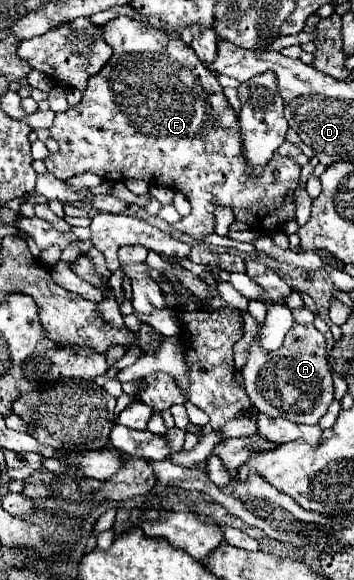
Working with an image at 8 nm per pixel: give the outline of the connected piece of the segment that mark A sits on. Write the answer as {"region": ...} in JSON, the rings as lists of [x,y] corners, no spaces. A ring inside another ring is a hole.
{"region":[[[296,323],[288,337],[284,337],[284,343],[278,351],[264,351],[260,349],[258,335],[250,343],[248,349],[248,361],[242,369],[244,377],[244,389],[252,401],[252,405],[260,413],[268,413],[268,417],[284,417],[292,423],[318,423],[322,415],[326,415],[328,405],[334,401],[334,383],[332,383],[332,371],[326,361],[326,337],[312,325],[300,325]],[[272,365],[272,371],[264,369]],[[280,389],[290,389],[290,395],[280,399]]]}

